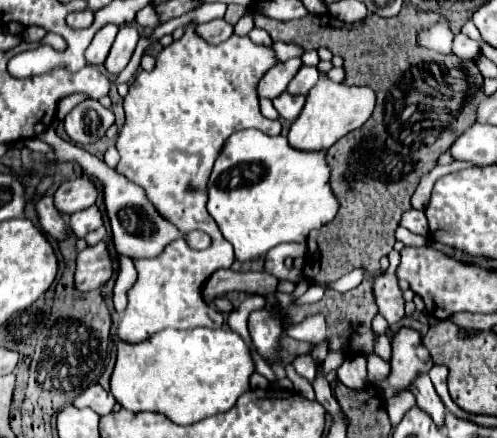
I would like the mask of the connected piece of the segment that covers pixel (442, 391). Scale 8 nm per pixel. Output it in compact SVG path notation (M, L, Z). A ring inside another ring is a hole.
M432 366L432 370L428 372L428 376L430 376L430 380L432 380L432 384L434 384L436 392L438 392L438 396L442 398L444 406L448 408L448 412L452 412L452 414L458 416L458 418L466 418L468 414L466 414L462 408L458 408L458 406L454 404L454 400L450 398L450 394L448 394L448 386L446 386L448 368L446 368L446 366Z

